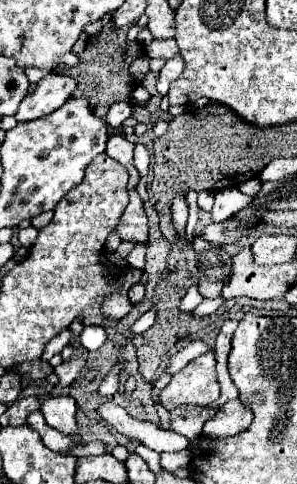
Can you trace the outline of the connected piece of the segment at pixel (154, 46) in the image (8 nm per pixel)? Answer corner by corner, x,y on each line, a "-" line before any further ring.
152,40
148,46
146,46
146,54
150,58
172,58
178,54
178,46
172,40

